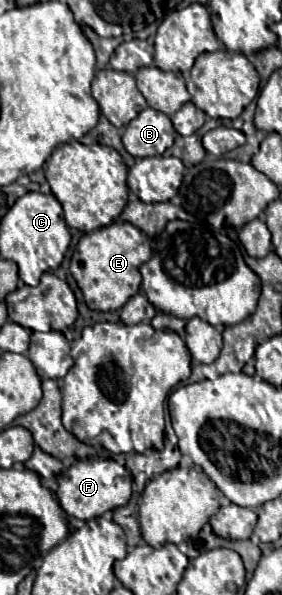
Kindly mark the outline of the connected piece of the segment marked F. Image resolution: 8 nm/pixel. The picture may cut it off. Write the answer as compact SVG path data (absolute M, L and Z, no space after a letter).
M85 459L71 465L65 473L57 475L57 499L63 511L71 517L89 521L93 517L101 517L105 511L111 511L115 507L127 505L131 493L133 493L133 477L129 469L119 465L113 459Z

